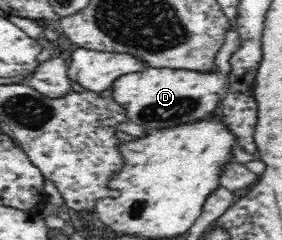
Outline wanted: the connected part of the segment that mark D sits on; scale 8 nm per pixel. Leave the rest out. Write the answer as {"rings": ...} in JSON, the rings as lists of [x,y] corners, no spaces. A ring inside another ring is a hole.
{"rings":[[[234,27],[226,33],[224,45],[216,53],[216,69],[212,71],[190,71],[189,69],[146,67],[134,73],[127,73],[112,85],[112,100],[124,108],[126,118],[142,125],[145,130],[155,130],[192,123],[208,117],[217,109],[218,103],[227,95],[226,76],[231,70],[229,62],[232,53],[240,49],[240,36]]]}

